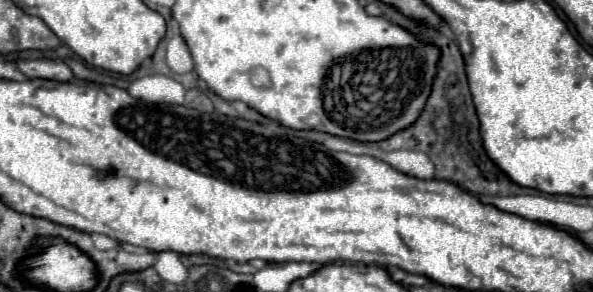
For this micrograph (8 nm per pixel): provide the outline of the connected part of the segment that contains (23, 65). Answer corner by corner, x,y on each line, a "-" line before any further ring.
50,59
18,61
16,67
30,79
50,79
60,83
68,83
74,79
72,69
64,61
50,61

